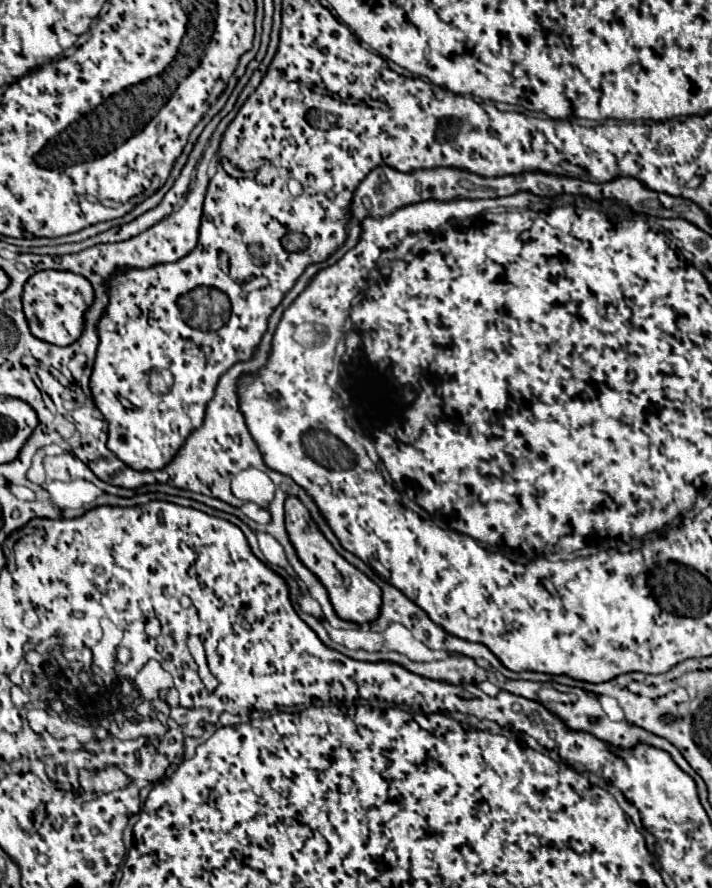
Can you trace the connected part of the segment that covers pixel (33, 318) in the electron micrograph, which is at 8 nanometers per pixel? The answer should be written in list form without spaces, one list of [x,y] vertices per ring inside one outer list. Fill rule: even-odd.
[[[46,269],[26,281],[22,303],[28,325],[36,337],[54,345],[72,345],[84,333],[84,315],[94,303],[94,287],[78,273]]]

